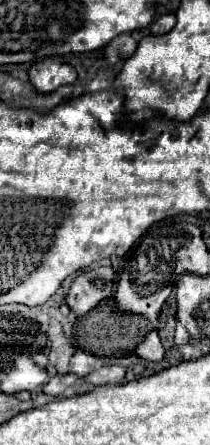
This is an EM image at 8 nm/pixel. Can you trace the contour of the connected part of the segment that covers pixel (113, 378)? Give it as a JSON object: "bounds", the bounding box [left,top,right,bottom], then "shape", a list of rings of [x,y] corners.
{"bounds":[87,366,125,386],"shape":[[[105,366],[105,368],[99,368],[99,370],[91,372],[87,380],[91,384],[101,386],[101,384],[119,384],[123,380],[123,376],[125,376],[125,368],[121,368],[121,366]]]}

